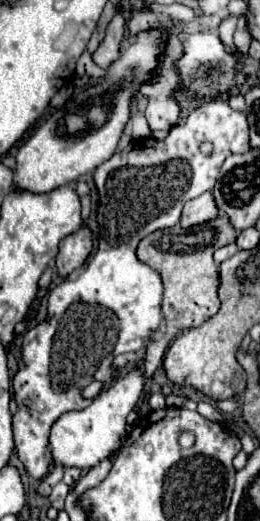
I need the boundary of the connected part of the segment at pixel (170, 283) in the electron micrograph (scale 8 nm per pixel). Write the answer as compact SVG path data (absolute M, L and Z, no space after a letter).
M221 212L217 218L197 224L197 228L163 228L155 230L147 238L139 242L137 256L141 262L149 264L151 268L161 272L165 296L163 296L163 314L167 322L167 332L157 336L155 342L151 342L144 355L145 376L152 378L155 370L162 364L165 348L177 336L181 330L189 330L195 326L201 326L211 316L215 316L221 308L217 288L219 288L219 268L213 262L213 252L217 248L223 248L227 244L233 244L237 238L235 228L229 224L229 218Z

